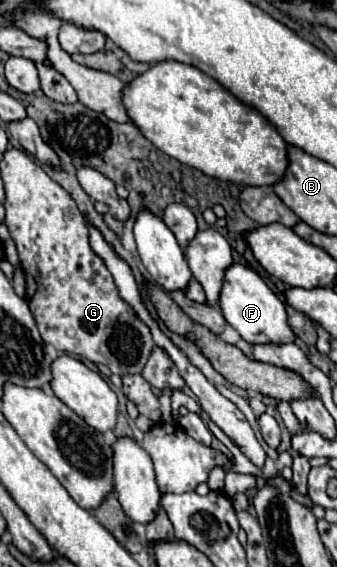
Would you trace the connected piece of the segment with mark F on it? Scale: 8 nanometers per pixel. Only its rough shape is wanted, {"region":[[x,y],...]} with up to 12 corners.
{"region":[[226,269],[220,309],[248,343],[286,343],[282,301],[256,271]]}

